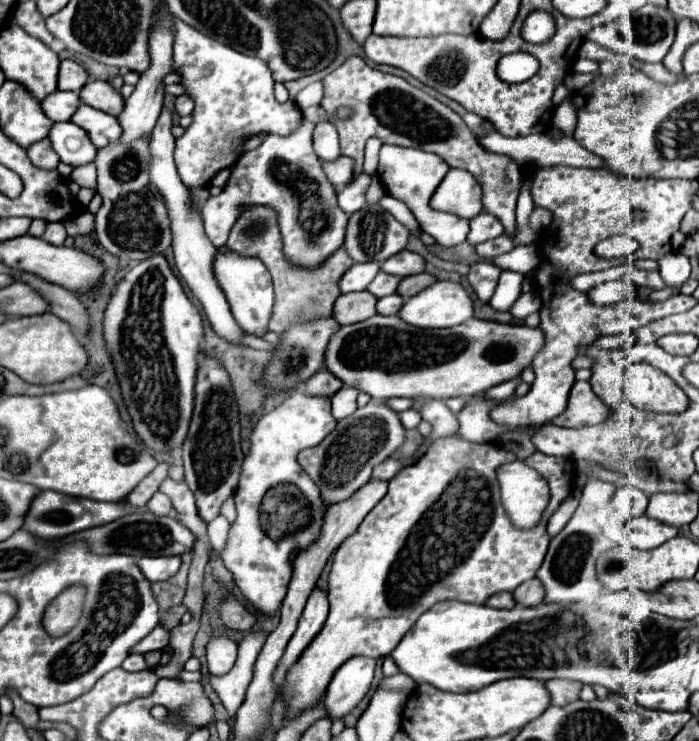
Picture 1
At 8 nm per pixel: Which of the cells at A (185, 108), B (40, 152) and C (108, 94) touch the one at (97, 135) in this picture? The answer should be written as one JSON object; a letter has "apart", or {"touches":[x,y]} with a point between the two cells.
{"A":"apart","B":"apart","C":{"touches":[98,109]}}

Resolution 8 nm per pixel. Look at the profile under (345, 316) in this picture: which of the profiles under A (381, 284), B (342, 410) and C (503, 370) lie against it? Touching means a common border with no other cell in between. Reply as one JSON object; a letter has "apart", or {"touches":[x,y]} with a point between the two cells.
{"A":{"touches":[372,294]},"B":"apart","C":{"touches":[358,321]}}

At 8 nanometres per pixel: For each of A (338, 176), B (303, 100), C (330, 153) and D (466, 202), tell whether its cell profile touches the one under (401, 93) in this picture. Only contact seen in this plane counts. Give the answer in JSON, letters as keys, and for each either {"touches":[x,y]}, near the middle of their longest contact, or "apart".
{"A":{"touches":[353,163]},"B":{"touches":[323,92]},"C":{"touches":[337,135]},"D":{"touches":[475,180]}}

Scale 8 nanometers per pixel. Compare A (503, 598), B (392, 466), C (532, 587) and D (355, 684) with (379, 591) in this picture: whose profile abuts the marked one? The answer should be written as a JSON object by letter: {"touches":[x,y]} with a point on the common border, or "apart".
{"A":{"touches":[498,592]},"B":{"touches":[397,473]},"C":{"touches":[522,582]},"D":{"touches":[343,663]}}

